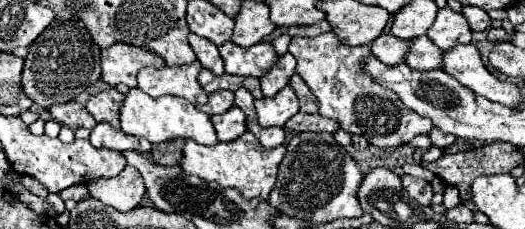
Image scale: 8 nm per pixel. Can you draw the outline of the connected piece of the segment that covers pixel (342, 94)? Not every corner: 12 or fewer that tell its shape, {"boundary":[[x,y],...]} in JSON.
{"boundary":[[330,31],[294,37],[296,73],[318,113],[376,147],[432,121],[360,75],[370,47]]}

